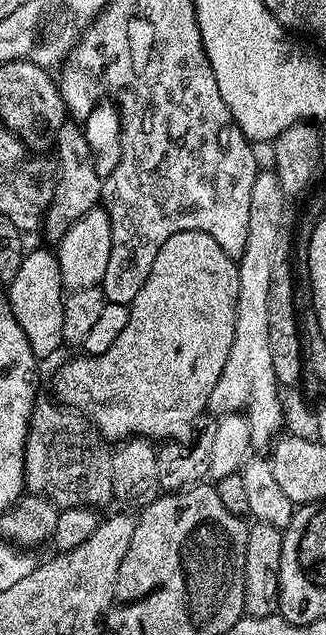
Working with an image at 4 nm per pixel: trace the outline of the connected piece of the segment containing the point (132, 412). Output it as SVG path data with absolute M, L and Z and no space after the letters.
M177 232L161 244L157 252L157 260L153 260L153 268L149 268L149 276L137 292L137 296L129 303L129 324L125 324L121 336L113 340L113 344L106 352L100 354L89 354L78 356L72 362L67 362L55 374L55 394L62 405L71 407L72 410L78 410L104 439L126 440L136 436L142 436L148 440L155 438L183 438L187 434L187 429L191 426L191 421L207 410L207 401L209 396L213 396L213 388L217 380L221 380L221 368L225 368L225 359L229 356L229 348L233 348L233 328L235 327L235 305L237 304L237 276L239 267L236 259L230 258L229 255L205 232Z

